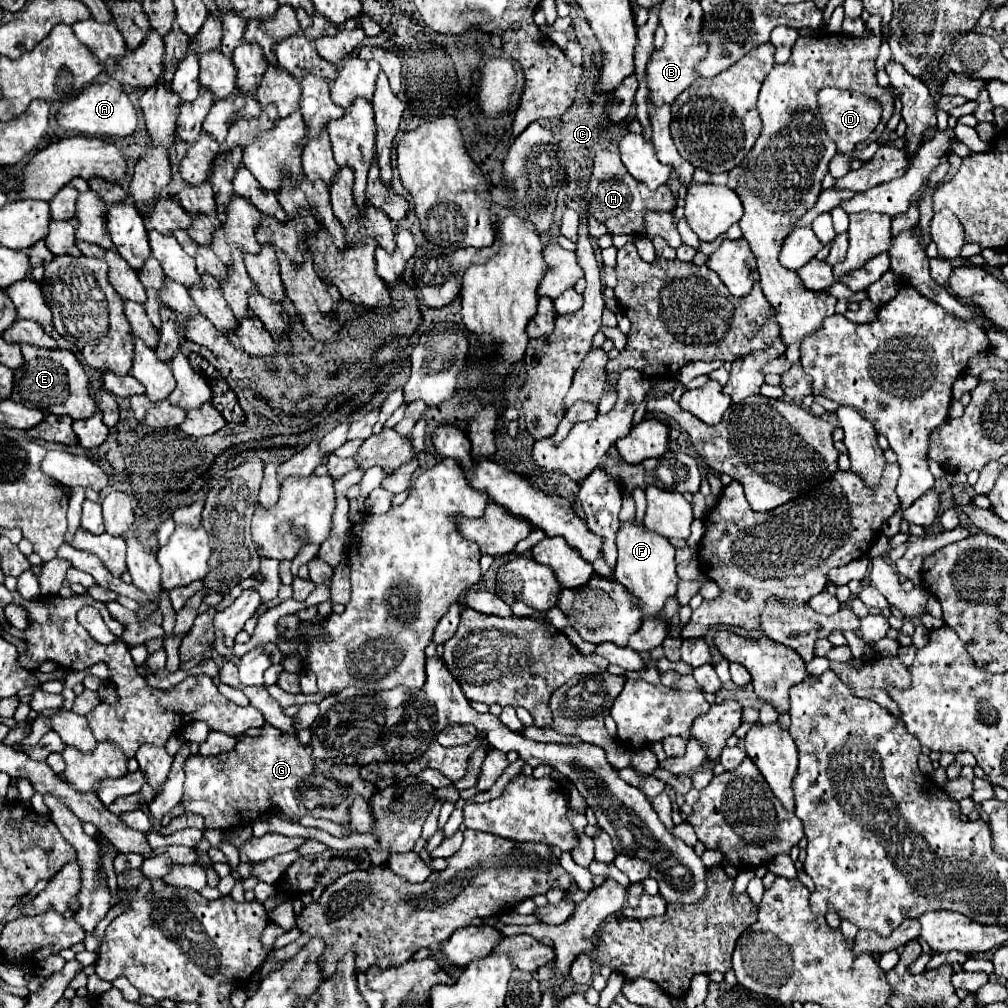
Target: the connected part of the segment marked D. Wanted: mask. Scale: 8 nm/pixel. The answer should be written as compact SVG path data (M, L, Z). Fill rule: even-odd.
M821 89L818 93L819 115L825 123L827 135L835 141L839 153L851 153L856 149L859 141L865 141L869 133L877 127L879 123L879 113L881 113L881 103L857 93L857 91L841 91L841 89Z

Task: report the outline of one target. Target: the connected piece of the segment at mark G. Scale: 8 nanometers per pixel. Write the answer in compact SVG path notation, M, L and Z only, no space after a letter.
M265 723L263 733L259 737L243 737L235 749L215 755L201 757L191 755L185 761L185 793L181 799L183 813L195 813L205 819L207 829L229 829L251 825L259 815L269 813L269 809L279 809L287 817L323 817L335 823L347 823L347 809L351 801L361 795L369 799L375 787L359 777L359 765L335 765L331 761L315 761L311 757L311 747L301 745L295 733L285 733Z

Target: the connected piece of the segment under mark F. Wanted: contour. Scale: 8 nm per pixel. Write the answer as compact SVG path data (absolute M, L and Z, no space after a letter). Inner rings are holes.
M637 519L623 523L617 533L617 565L615 579L639 599L639 607L643 611L643 619L657 615L663 609L667 597L675 595L679 577L675 573L675 547L659 533L653 533L645 525L639 525Z

